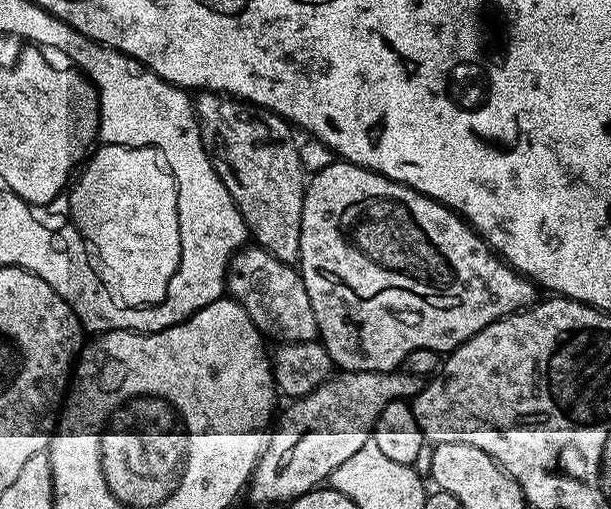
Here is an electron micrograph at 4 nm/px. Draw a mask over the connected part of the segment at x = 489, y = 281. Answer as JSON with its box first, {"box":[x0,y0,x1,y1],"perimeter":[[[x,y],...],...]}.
{"box":[299,162,538,372],"perimeter":[[[335,162],[326,168],[318,168],[308,177],[303,198],[299,246],[301,247],[299,257],[301,281],[303,286],[307,286],[307,298],[311,298],[311,310],[315,310],[320,343],[324,344],[334,365],[345,372],[392,372],[404,365],[407,354],[424,348],[435,350],[438,354],[448,354],[475,334],[479,334],[483,326],[504,316],[510,316],[513,312],[523,312],[526,308],[533,307],[538,299],[538,289],[534,281],[528,280],[526,276],[510,268],[481,239],[479,233],[446,204],[432,200],[430,196],[424,196],[422,192],[416,192],[414,188],[395,182],[391,178],[380,176],[378,172],[348,162]]]}

